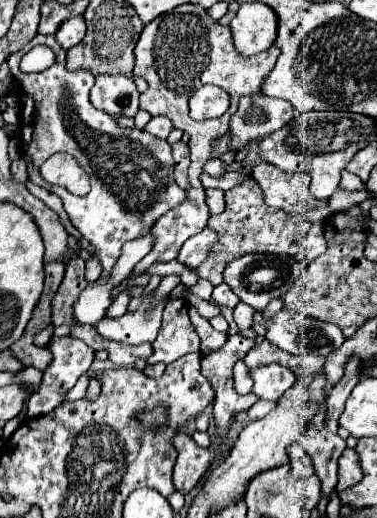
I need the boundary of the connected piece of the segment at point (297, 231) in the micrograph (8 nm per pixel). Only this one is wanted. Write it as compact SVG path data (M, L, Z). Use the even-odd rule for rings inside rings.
M246 178L242 184L234 186L226 192L226 208L222 214L212 216L208 220L208 226L218 232L218 244L214 244L210 256L198 266L200 278L206 278L214 286L222 284L222 272L230 260L236 260L238 256L246 256L252 252L264 252L264 254L286 254L286 256L298 256L306 244L306 232L310 222L304 220L300 214L288 214L278 208L270 208L264 202L262 190L258 188L258 182L254 178Z

